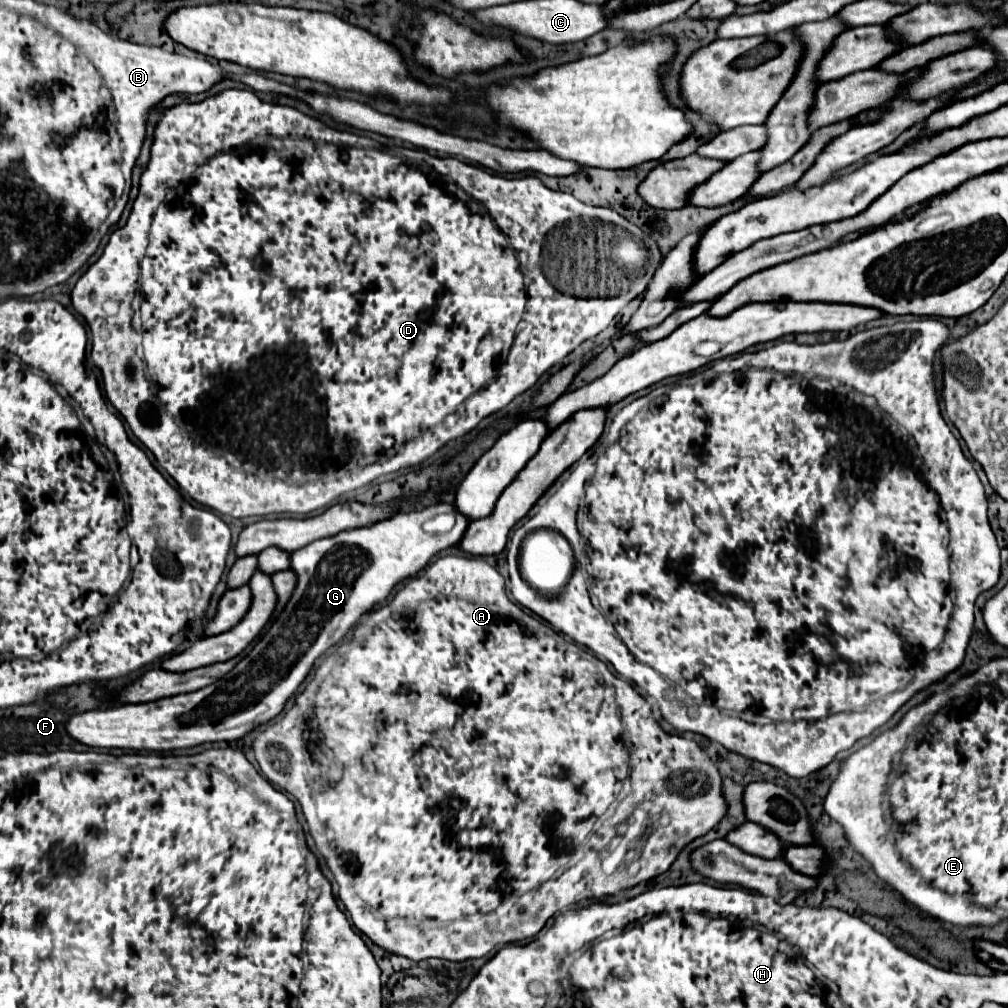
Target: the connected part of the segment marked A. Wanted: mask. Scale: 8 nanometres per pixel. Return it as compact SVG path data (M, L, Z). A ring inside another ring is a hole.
M440 557L408 581L410 583L406 583L390 603L372 611L366 621L356 627L352 641L344 643L338 651L326 657L310 685L306 685L306 689L296 697L298 703L284 715L282 721L264 729L252 745L266 779L276 783L300 803L318 854L328 863L340 887L338 897L346 905L352 923L376 945L414 961L430 957L448 961L484 957L496 945L534 937L548 917L560 913L576 901L620 893L636 883L664 873L686 843L708 833L724 817L726 801L722 797L720 771L710 757L694 741L662 731L650 713L650 705L630 687L628 681L612 675L600 659L554 633L542 619L526 613L516 603L510 603L504 591L504 577L492 565L468 557ZM308 691L314 691L314 697L306 697ZM618 699L630 699L630 705L636 703L638 709L644 709L644 723L638 723L638 709L630 709L628 703L620 709ZM620 781L622 790L611 821L604 821L590 835L584 857L574 867L568 867L572 851L584 843L596 817L600 817L616 799ZM546 903L556 903L556 907L542 913Z

